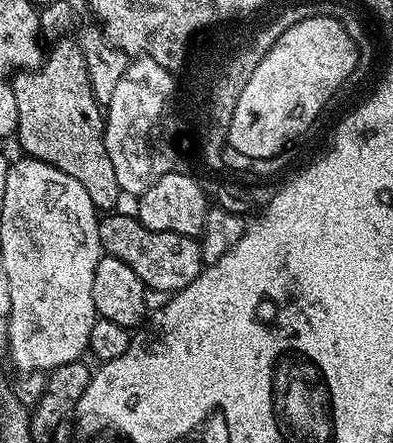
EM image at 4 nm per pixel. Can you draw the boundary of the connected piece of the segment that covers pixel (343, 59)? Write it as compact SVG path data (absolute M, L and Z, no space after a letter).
M328 16L300 21L284 32L256 65L232 113L229 145L252 158L283 154L286 143L313 125L326 102L357 67L359 48L340 21Z

